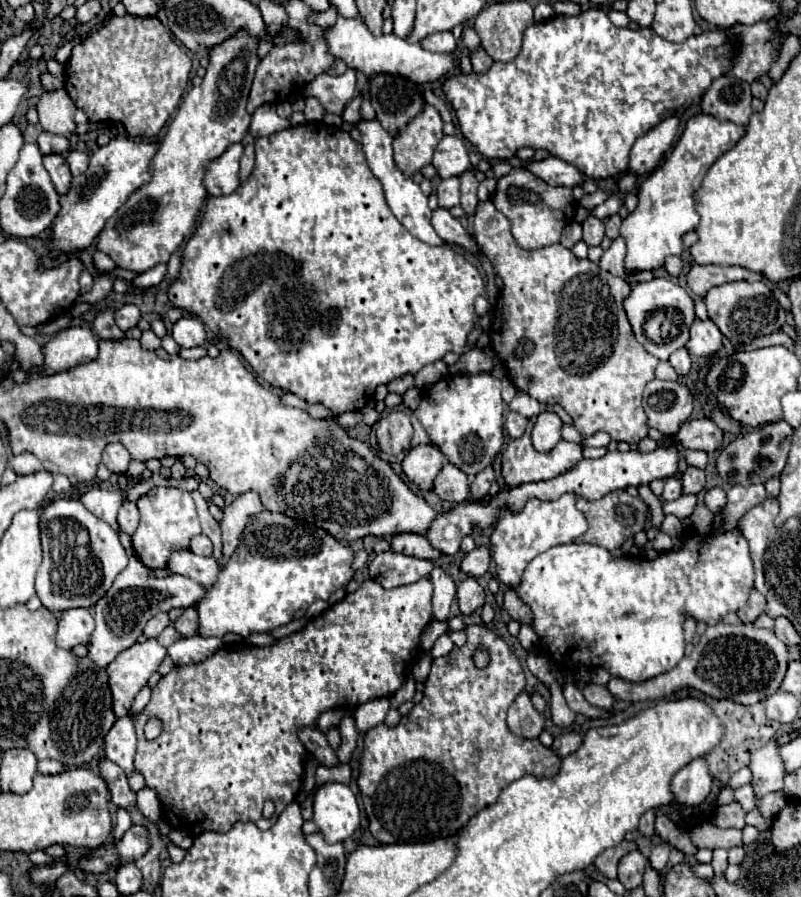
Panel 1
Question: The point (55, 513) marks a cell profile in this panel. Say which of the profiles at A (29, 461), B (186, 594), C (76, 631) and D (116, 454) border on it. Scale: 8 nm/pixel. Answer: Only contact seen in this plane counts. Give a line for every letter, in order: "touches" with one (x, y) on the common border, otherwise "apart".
A: apart
B: touches (113, 583)
C: touches (77, 607)
D: apart

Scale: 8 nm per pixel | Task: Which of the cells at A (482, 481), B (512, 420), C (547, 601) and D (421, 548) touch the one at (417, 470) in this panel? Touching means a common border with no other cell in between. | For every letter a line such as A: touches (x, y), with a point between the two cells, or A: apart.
A: apart
B: apart
C: apart
D: apart

